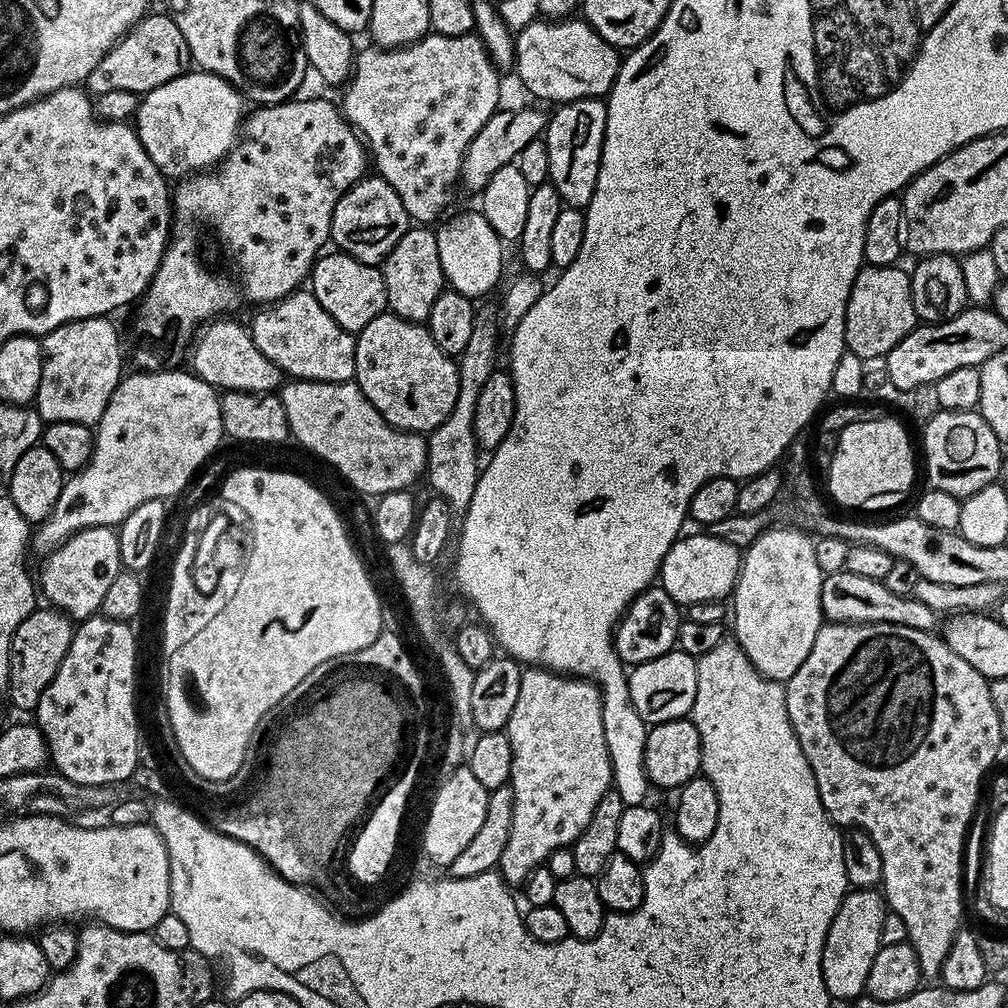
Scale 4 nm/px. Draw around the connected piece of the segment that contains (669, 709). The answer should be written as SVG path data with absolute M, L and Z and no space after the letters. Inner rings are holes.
M679 650L662 654L662 658L654 658L650 662L635 665L628 672L628 689L630 702L634 702L634 710L651 726L683 720L689 715L694 706L694 698L698 694L697 657Z

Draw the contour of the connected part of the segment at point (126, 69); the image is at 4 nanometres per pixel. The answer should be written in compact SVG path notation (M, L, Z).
M171 15L144 16L114 45L90 70L86 81L89 93L101 96L106 90L130 90L143 94L178 78L193 67L190 46L186 46L186 38L182 38L182 30L172 21Z

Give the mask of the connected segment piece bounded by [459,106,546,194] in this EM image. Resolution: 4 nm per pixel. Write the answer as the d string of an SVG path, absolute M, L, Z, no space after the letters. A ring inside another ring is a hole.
M529 106L520 109L517 112L497 112L474 134L474 142L464 155L464 161L460 167L459 183L464 184L468 192L480 194L490 182L492 176L497 174L498 170L511 165L516 156L522 150L522 146L530 146L530 142L541 139L546 132L546 116L536 109L536 106Z

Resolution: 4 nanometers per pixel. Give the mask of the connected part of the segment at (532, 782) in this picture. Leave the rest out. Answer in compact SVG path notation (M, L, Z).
M529 667L520 677L518 703L510 714L507 729L512 751L510 787L514 800L514 814L510 822L510 838L498 871L509 886L523 885L535 868L547 865L554 850L567 848L590 826L594 808L613 787L612 759L606 746L606 730L602 726L600 690L591 680L573 678L546 668Z

